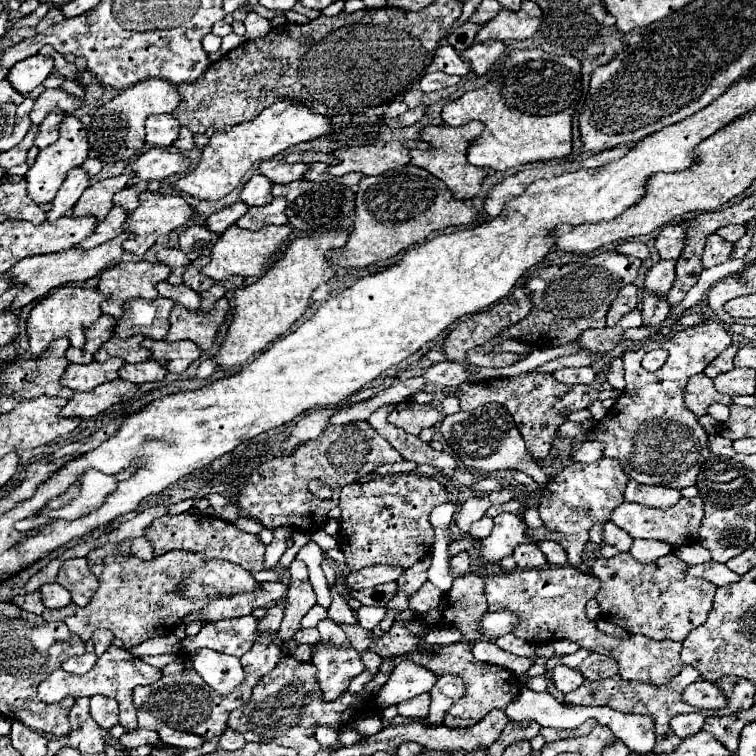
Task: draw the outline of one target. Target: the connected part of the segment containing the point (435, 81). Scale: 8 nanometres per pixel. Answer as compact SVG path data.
M431 70L431 72L427 72L427 74L421 78L421 90L423 90L423 92L435 92L435 90L441 90L441 88L447 88L447 86L457 84L459 80L461 80L459 76L449 76L449 74L445 74L445 72Z

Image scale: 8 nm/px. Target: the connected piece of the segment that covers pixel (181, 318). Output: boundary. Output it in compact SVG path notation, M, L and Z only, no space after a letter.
M219 298L215 302L215 308L211 312L203 310L187 310L181 304L175 304L175 308L169 314L171 328L165 336L167 342L177 342L177 340L191 340L195 342L201 350L209 350L213 346L217 328L223 324L225 314L229 310L229 304L225 298Z

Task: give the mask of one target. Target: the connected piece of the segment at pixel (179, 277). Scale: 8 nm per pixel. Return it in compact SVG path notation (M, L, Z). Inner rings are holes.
M161 248L157 252L157 260L171 268L171 274L167 278L167 282L171 282L171 284L181 284L183 282L183 272L191 264L179 248Z

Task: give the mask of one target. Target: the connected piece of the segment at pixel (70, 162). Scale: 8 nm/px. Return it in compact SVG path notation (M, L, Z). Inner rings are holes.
M65 116L63 124L59 128L59 140L43 150L39 150L39 156L35 160L35 164L29 168L29 172L25 174L27 180L27 192L33 198L33 202L37 204L45 204L45 202L53 202L59 186L63 184L67 172L75 166L81 166L87 158L87 150L89 150L89 142L87 142L87 132L83 128L83 124L75 118L75 116Z

